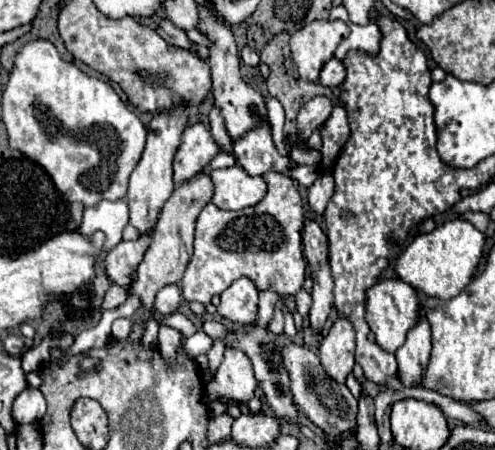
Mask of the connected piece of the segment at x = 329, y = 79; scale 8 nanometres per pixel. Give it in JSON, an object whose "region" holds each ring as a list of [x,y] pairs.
{"region":[[[332,58],[330,62],[324,64],[324,68],[320,72],[320,84],[322,86],[330,86],[330,88],[336,88],[338,84],[344,82],[344,76],[346,76],[344,64],[338,58]]]}

